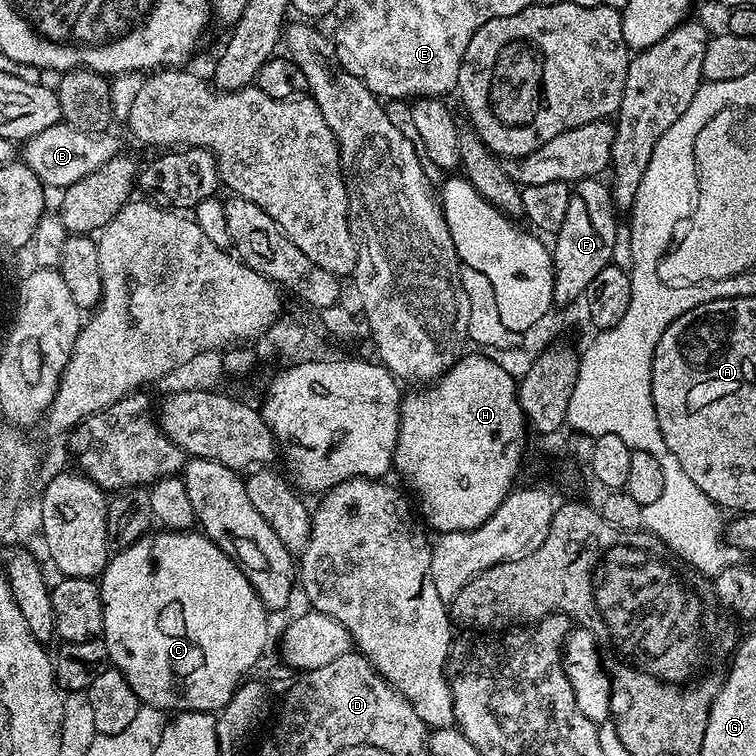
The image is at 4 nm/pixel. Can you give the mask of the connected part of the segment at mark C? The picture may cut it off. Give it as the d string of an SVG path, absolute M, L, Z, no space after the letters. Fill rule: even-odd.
M152 530L147 536L138 538L129 548L121 548L109 559L98 580L100 597L104 603L104 631L102 639L111 667L118 669L130 682L130 690L138 697L141 705L161 710L176 712L210 712L219 713L230 702L230 698L240 687L242 681L255 669L256 663L265 655L264 647L268 644L268 616L264 604L258 598L254 586L242 574L239 564L235 564L213 540L208 539L199 530Z

